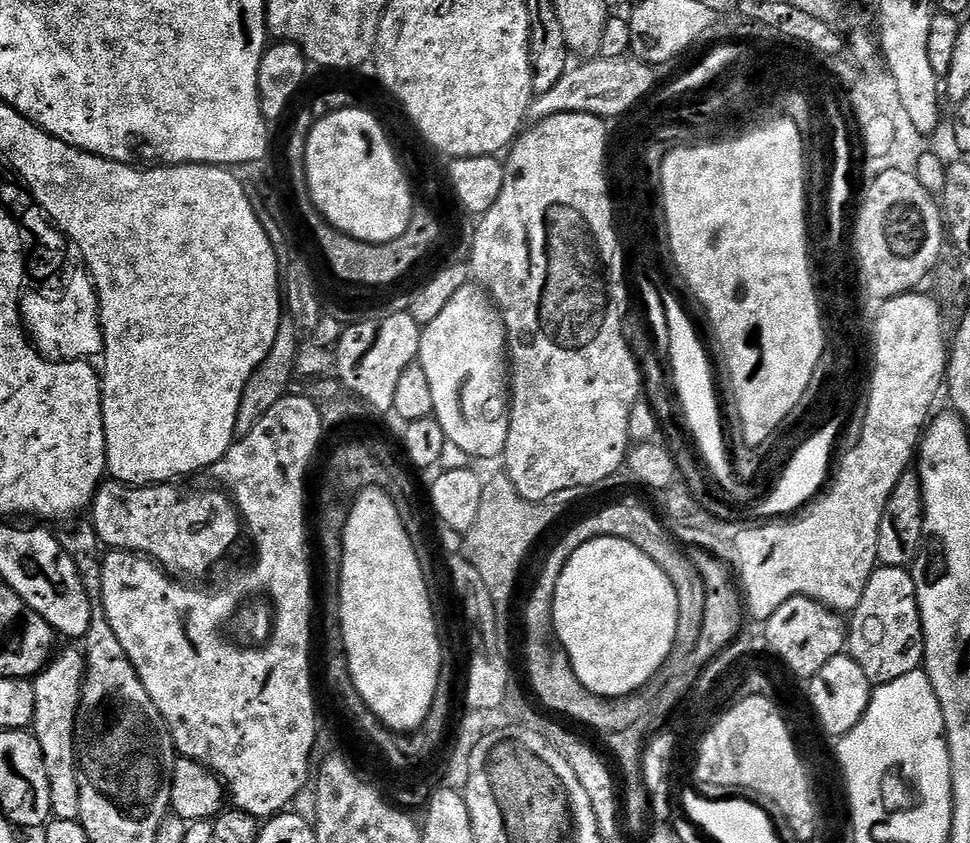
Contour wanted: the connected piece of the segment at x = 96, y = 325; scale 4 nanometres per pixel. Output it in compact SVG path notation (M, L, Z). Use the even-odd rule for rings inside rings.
M69 266L56 284L28 296L28 324L36 337L31 341L45 360L67 362L99 357L104 351L104 329L100 327L100 298L91 275L83 267Z

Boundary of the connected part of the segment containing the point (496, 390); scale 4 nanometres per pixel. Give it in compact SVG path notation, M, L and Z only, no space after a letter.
M469 282L458 290L438 318L423 329L418 362L422 370L426 370L426 378L430 378L436 407L434 415L448 442L462 446L462 450L471 456L503 457L506 438L510 434L510 345L504 317L479 283Z

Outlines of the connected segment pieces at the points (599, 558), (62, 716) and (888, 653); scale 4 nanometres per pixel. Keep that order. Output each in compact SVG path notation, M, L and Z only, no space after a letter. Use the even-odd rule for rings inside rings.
M609 536L594 538L590 542L578 546L578 550L574 550L570 562L566 562L566 566L558 578L552 603L552 628L555 629L556 640L564 647L564 655L570 658L578 682L582 682L582 686L586 686L586 690L595 696L628 698L639 693L643 689L640 688L643 684L650 683L655 678L656 671L667 662L668 655L670 657L673 655L678 634L678 594L674 590L672 579L668 576L667 571L659 568L642 550L638 550L638 546L634 546L622 538L610 538Z
M64 652L55 657L34 680L35 718L32 731L42 746L47 774L50 777L51 808L55 819L67 820L68 802L80 801L78 756L73 736L78 728L78 717L84 691L86 660L76 652ZM72 731L73 736L72 736ZM72 736L72 742L70 740ZM72 744L72 746L71 746Z
M877 567L868 579L856 611L850 616L847 651L876 686L915 672L924 663L924 627L920 599L916 596L918 580L910 573L908 568Z

